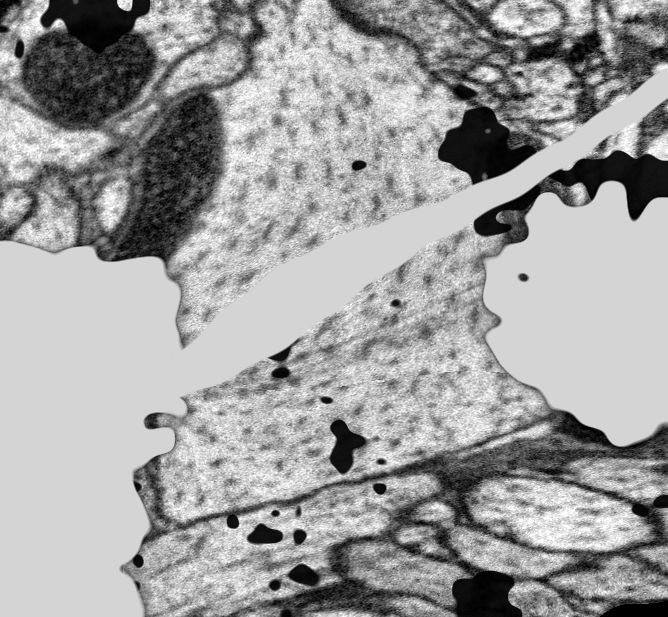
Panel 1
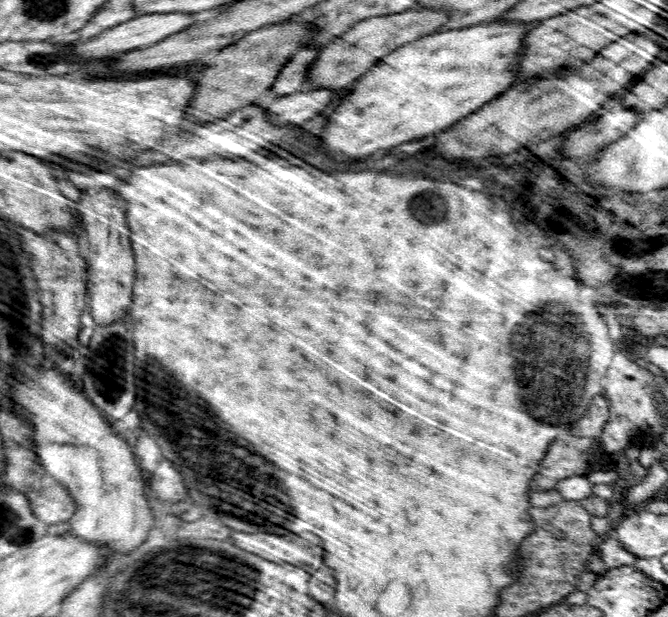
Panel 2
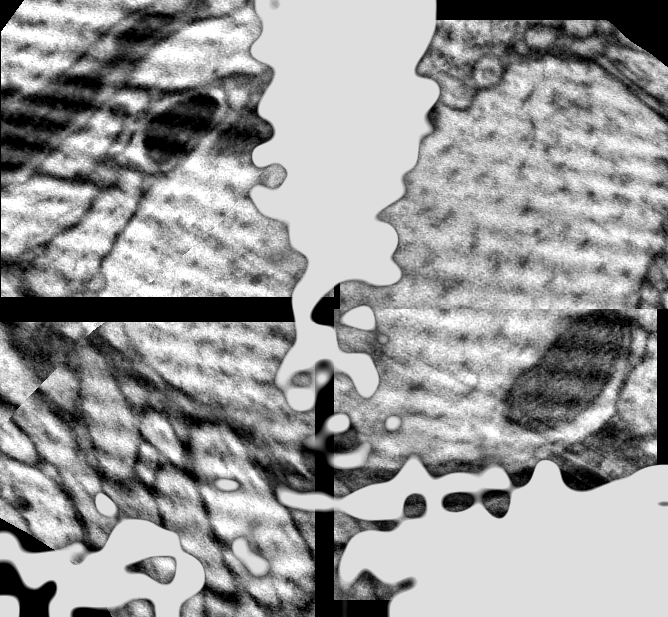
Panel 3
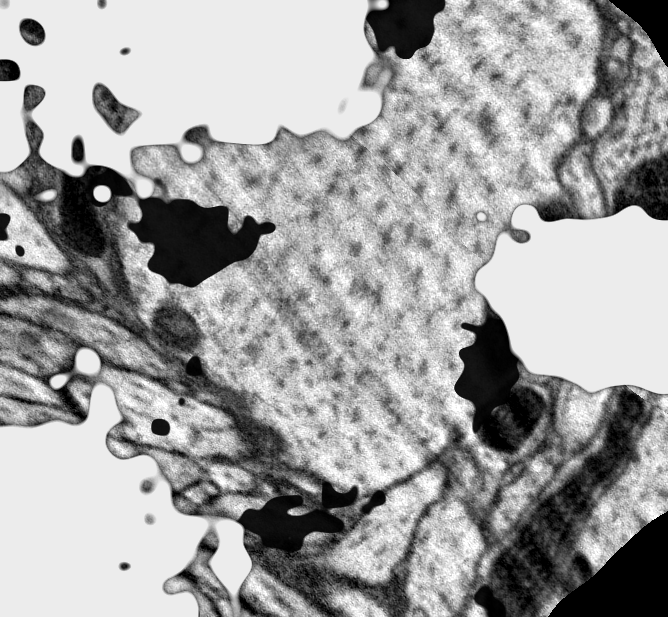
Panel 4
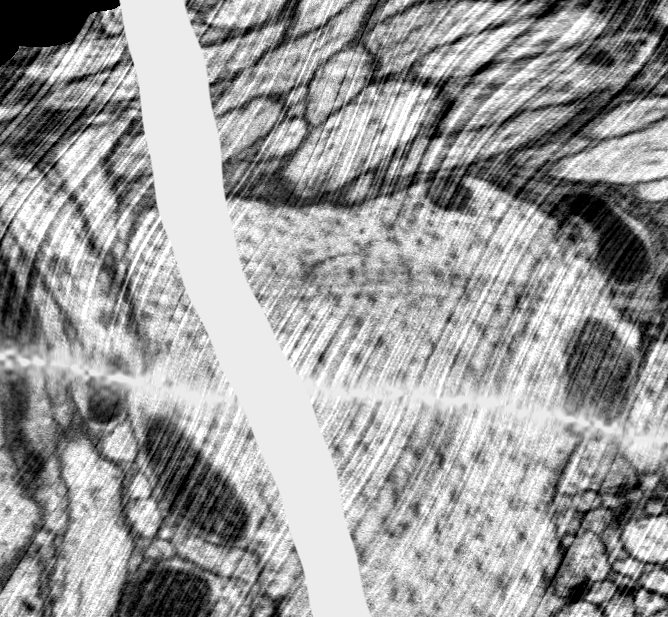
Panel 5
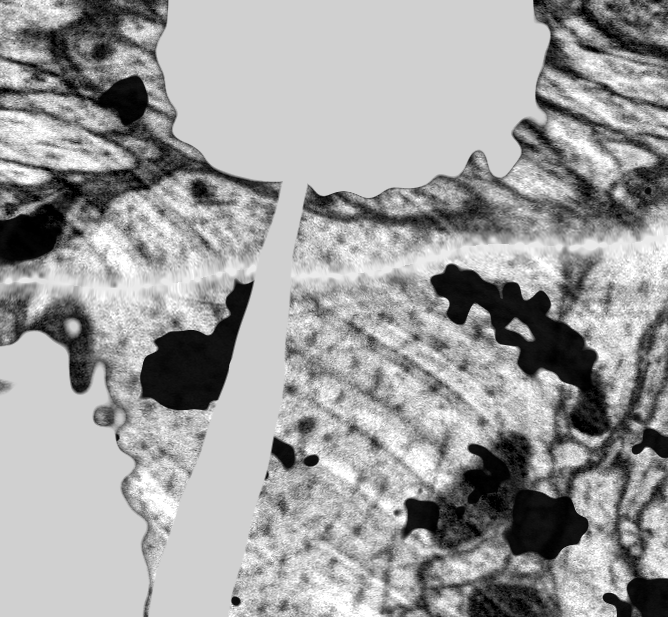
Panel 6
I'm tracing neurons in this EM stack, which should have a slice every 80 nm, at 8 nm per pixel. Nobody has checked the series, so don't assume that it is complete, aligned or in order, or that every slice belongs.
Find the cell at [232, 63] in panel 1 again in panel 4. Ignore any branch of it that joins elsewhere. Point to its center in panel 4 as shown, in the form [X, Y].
[575, 170]

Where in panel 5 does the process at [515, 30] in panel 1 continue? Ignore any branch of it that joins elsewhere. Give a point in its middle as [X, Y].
[657, 540]

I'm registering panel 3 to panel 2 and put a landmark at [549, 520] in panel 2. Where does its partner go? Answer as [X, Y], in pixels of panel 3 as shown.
[664, 255]

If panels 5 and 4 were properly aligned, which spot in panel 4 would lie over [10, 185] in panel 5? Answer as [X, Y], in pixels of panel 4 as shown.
[443, 589]

